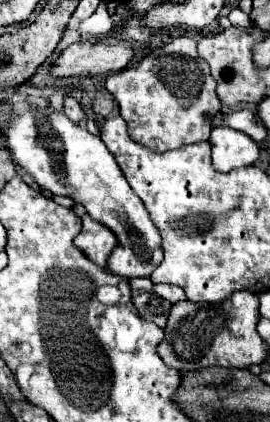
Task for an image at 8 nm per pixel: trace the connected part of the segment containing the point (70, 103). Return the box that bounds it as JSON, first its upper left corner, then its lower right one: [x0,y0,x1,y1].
[63,98,85,124]

